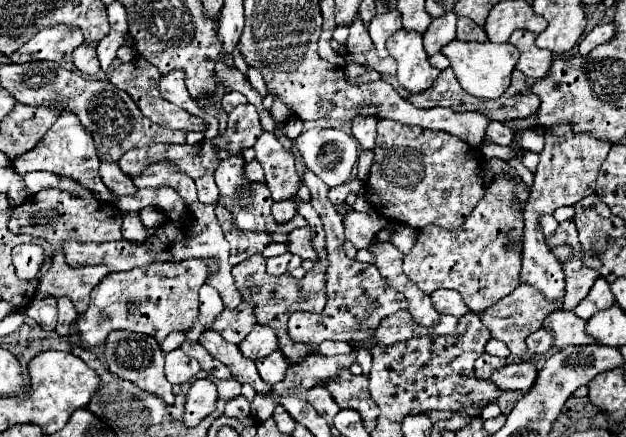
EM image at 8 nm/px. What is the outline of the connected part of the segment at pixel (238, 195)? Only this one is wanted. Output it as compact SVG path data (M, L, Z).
M228 157L216 169L216 185L220 189L220 201L218 203L226 205L226 209L232 211L234 223L238 225L238 229L242 229L242 231L276 231L276 233L288 235L288 233L292 233L292 229L304 227L306 219L298 213L286 225L274 225L274 219L272 219L272 203L274 201L270 197L268 187L266 185L254 185L254 183L246 181L242 177L242 163L244 163L242 157Z

